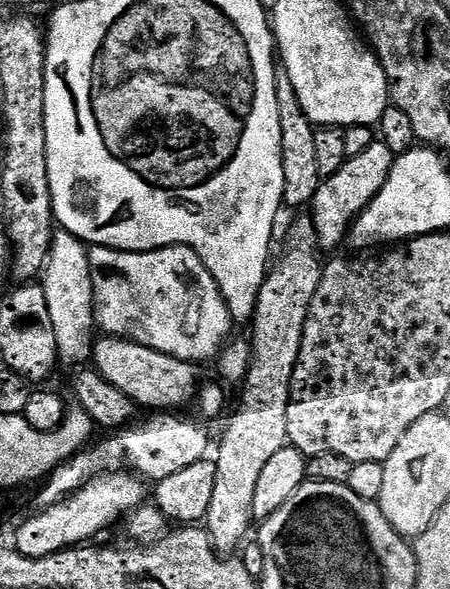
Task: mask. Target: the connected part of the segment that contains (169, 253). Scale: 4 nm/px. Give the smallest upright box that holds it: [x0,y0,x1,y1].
[88,246,232,365]

